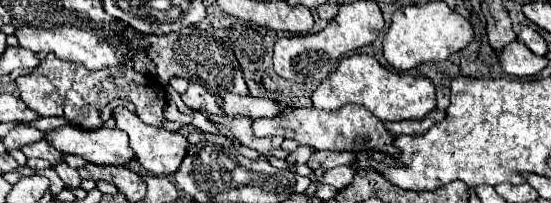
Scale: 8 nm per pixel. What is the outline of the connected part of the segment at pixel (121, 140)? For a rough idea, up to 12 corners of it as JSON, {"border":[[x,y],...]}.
{"border":[[70,123],[44,133],[60,153],[96,165],[134,159],[126,133]]}

